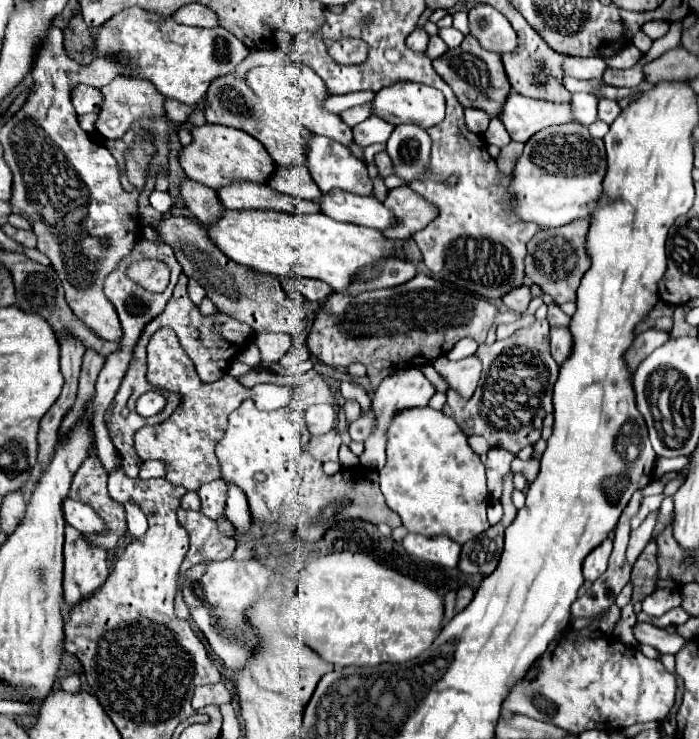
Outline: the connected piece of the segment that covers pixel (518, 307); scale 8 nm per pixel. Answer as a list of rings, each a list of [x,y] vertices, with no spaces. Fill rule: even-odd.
[[[523,285],[523,287],[519,287],[519,289],[513,289],[513,291],[511,291],[509,295],[505,295],[502,300],[509,309],[522,314],[527,310],[532,300],[532,295],[529,286]]]

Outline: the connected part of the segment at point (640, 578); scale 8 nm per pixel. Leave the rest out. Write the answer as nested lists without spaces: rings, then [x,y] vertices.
[[[651,541],[649,545],[646,545],[632,567],[631,581],[635,585],[633,603],[641,601],[649,593],[653,593],[653,587],[659,581],[657,569],[659,569],[659,565],[657,565],[657,543]]]

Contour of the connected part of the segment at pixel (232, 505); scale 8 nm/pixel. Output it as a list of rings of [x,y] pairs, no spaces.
[[[227,483],[225,517],[231,521],[237,532],[248,533],[251,525],[251,515],[249,515],[249,505],[247,505],[245,493],[237,485],[231,485],[231,483]]]

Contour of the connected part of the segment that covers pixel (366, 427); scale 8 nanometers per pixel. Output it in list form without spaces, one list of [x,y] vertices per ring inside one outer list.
[[[369,411],[369,413],[361,413],[361,417],[355,421],[355,423],[351,423],[351,427],[349,427],[349,435],[351,435],[351,439],[353,441],[357,441],[357,439],[363,439],[363,437],[367,437],[369,435],[369,431],[373,429],[373,411]]]

